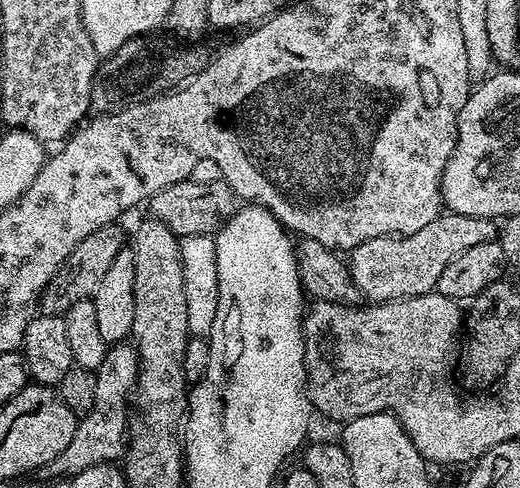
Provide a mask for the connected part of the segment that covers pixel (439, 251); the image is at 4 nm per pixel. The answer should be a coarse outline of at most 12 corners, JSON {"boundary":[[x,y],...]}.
{"boundary":[[445,211],[409,236],[352,249],[369,301],[436,291],[470,246],[496,240],[495,219]]}

